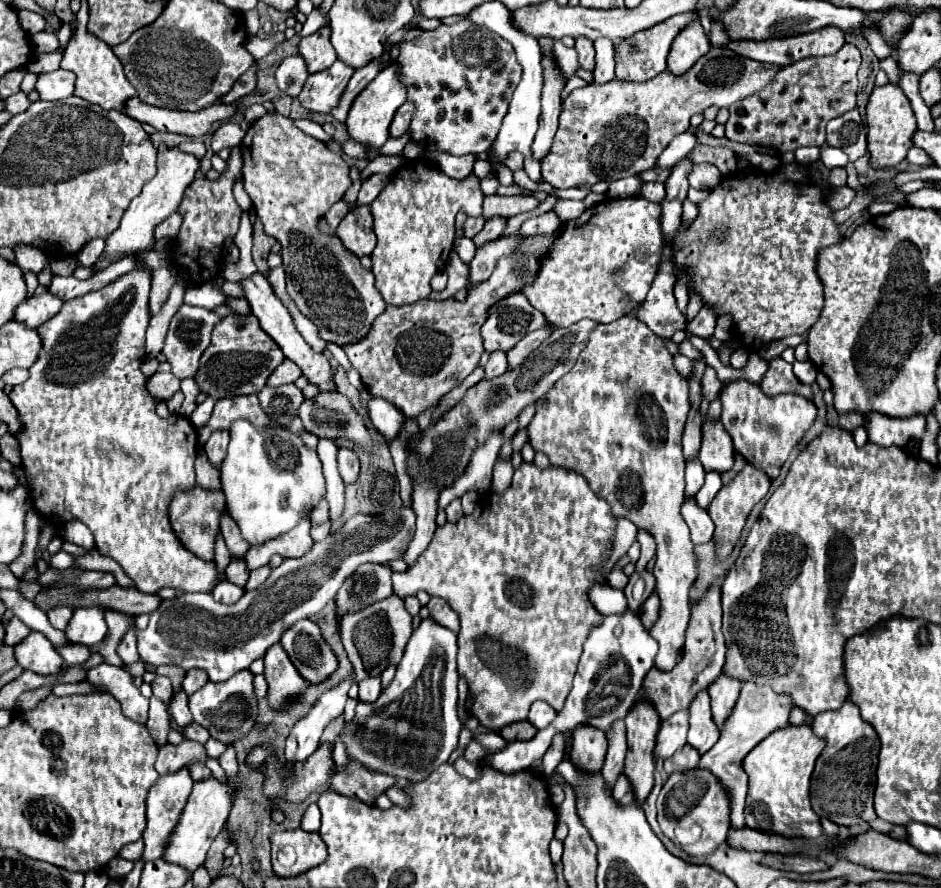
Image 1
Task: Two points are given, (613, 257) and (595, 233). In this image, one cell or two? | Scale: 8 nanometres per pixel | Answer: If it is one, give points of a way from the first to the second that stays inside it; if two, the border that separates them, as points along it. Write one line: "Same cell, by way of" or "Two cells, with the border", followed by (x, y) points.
Same cell, by way of (612, 263)

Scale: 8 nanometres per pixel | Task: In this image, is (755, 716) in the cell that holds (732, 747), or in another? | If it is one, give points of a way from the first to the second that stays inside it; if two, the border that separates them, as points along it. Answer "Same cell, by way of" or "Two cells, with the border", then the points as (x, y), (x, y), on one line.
Same cell, by way of (737, 728)

